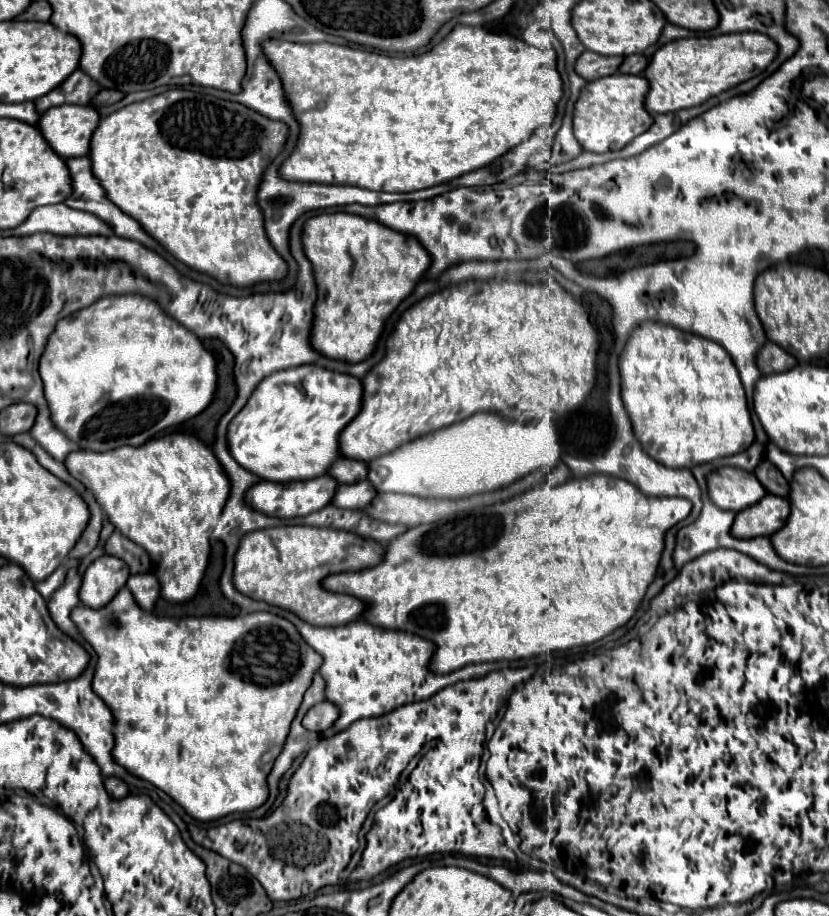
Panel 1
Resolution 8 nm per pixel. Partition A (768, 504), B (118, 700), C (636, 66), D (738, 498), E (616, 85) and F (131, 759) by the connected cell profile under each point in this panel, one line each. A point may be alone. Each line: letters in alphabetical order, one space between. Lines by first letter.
A
B F
C
D
E

